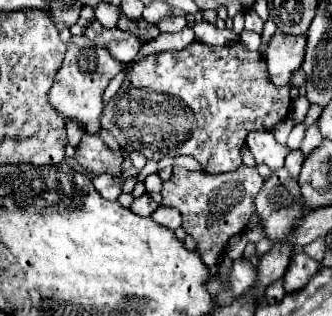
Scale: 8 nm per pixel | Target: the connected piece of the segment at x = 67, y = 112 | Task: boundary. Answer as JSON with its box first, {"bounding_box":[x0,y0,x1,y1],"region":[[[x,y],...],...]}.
{"bounding_box":[49,36,123,134],"region":[[[73,36],[67,44],[67,54],[61,70],[55,74],[55,82],[49,90],[49,104],[53,110],[65,120],[75,120],[83,126],[85,134],[99,134],[101,130],[101,110],[103,110],[103,92],[111,78],[123,68],[121,62],[113,62],[105,50],[87,42],[83,44],[83,36]]]}

